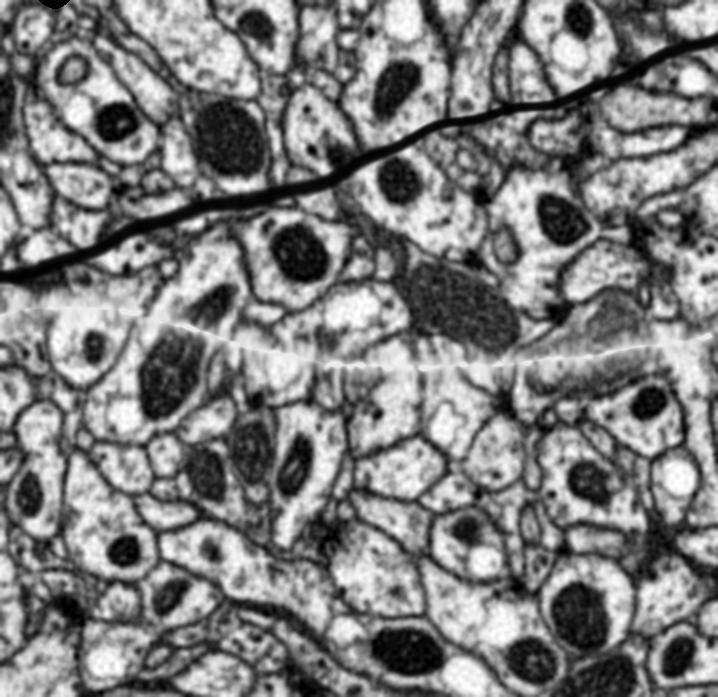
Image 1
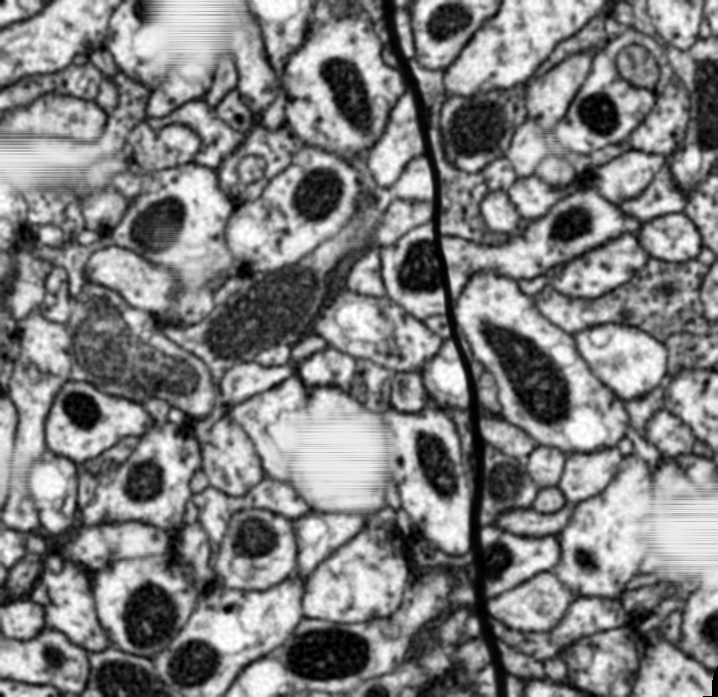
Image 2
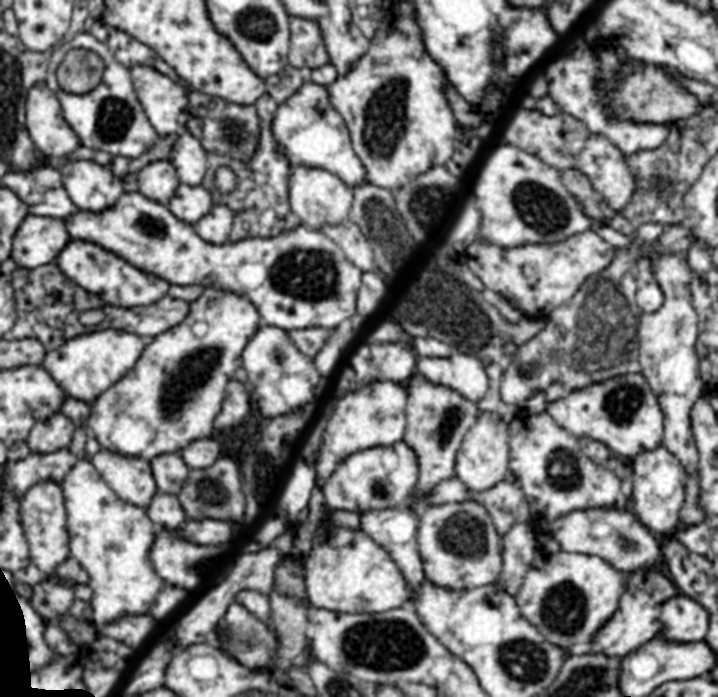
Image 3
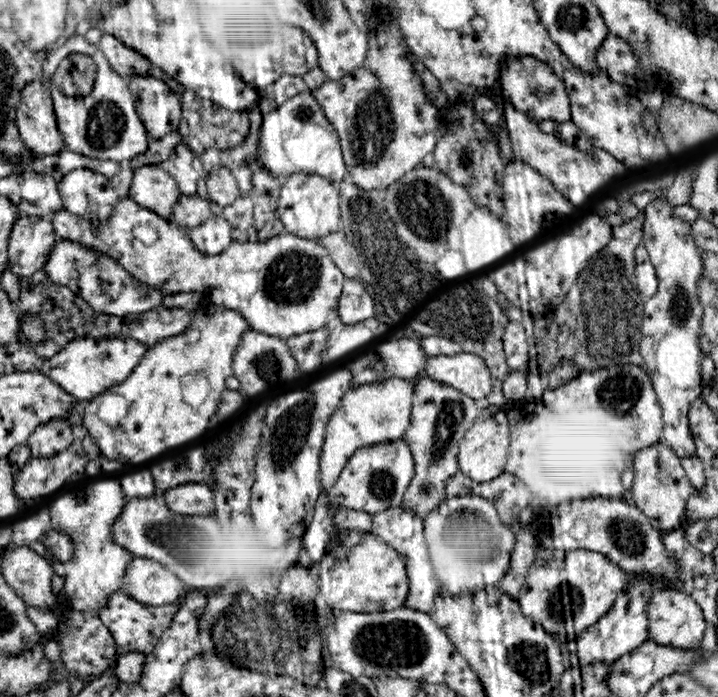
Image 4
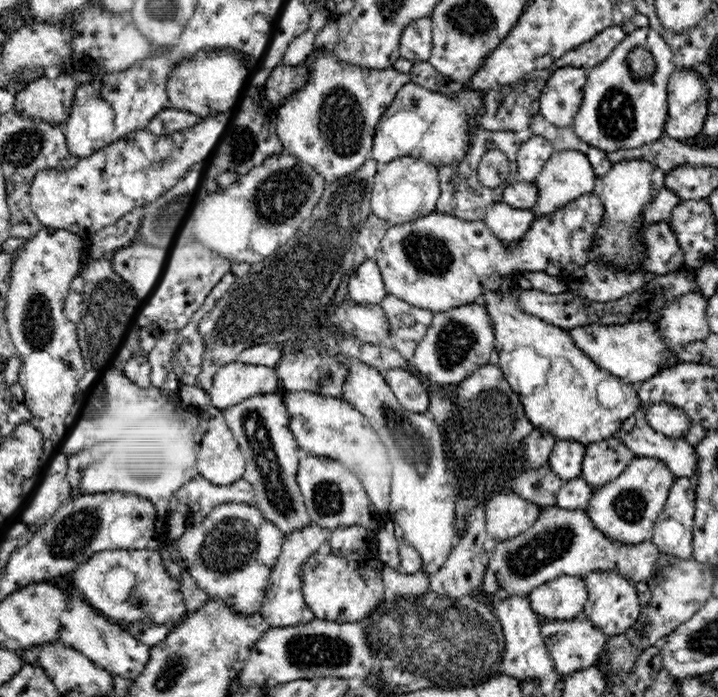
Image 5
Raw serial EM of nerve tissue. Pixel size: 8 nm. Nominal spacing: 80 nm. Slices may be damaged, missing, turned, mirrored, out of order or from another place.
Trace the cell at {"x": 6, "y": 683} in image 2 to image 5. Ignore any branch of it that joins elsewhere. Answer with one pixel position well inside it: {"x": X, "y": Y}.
{"x": 30, "y": 691}

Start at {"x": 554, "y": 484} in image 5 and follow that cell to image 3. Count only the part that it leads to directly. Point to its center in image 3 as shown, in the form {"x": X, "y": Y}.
{"x": 218, "y": 493}

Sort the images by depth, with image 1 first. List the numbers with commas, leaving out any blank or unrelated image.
1, 2, 3, 4, 5

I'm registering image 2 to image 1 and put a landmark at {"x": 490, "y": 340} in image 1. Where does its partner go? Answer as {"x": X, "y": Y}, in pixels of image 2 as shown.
{"x": 226, "y": 347}

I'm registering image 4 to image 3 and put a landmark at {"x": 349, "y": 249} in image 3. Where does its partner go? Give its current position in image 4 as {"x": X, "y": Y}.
{"x": 337, "y": 251}

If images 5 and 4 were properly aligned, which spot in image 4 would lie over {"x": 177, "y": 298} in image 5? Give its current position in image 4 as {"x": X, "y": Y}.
{"x": 518, "y": 287}

